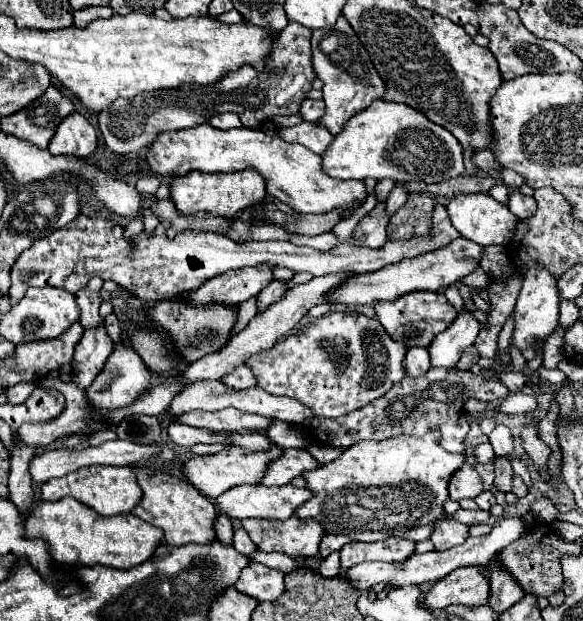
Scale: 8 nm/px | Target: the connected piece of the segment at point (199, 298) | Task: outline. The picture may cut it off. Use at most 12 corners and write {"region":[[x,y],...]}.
{"region":[[272,265],[226,271],[196,291],[194,305],[232,305],[274,281]]}

